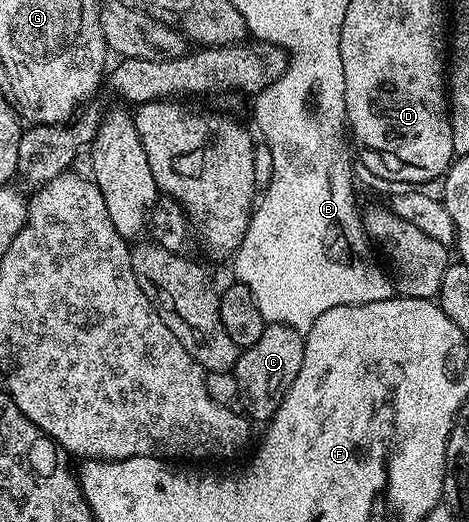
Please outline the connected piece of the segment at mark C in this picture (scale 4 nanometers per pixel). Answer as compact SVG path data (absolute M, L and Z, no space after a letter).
M267 324L264 334L256 341L256 346L239 351L238 360L234 363L233 373L238 383L238 394L241 397L245 415L251 421L269 422L276 414L288 386L300 374L300 362L304 358L304 336L286 324Z

